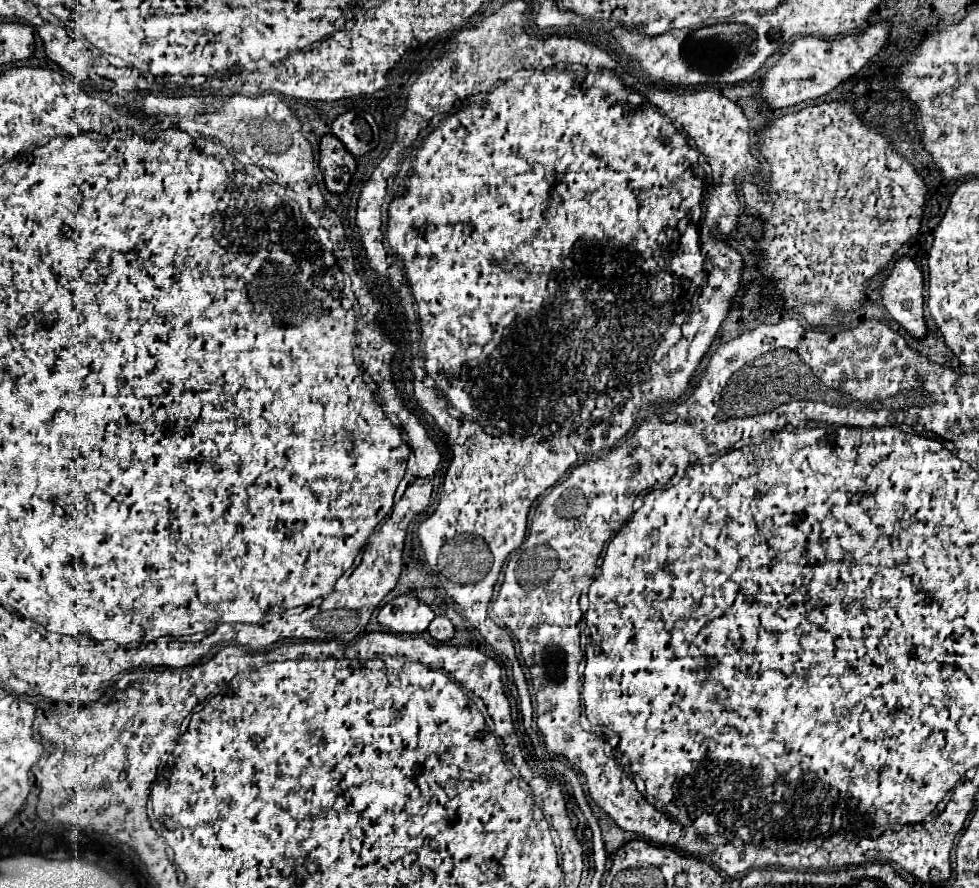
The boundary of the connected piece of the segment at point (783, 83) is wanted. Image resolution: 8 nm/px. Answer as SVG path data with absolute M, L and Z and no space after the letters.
M877 22L861 34L847 34L828 42L815 36L795 40L793 46L779 56L779 64L767 72L761 88L761 98L771 108L787 108L829 94L841 82L857 76L857 72L881 52L889 38L889 30L889 22Z

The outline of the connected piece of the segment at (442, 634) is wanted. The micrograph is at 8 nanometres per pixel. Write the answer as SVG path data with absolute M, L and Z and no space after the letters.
M437 616L437 618L429 624L427 630L429 630L429 634L431 634L437 642L447 642L447 640L451 640L453 634L455 634L455 626L453 626L451 620L445 618L445 616Z

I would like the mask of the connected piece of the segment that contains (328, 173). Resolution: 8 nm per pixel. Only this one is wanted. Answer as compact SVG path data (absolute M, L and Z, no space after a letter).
M327 134L321 138L321 154L319 168L325 178L325 186L333 194L343 194L349 188L349 182L357 170L357 162L351 154L347 154L345 146L333 136Z

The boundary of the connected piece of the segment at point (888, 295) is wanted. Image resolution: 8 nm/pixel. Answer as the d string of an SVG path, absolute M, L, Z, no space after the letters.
M905 256L895 264L881 288L881 296L885 308L909 336L917 340L927 336L923 318L923 274L911 258Z

